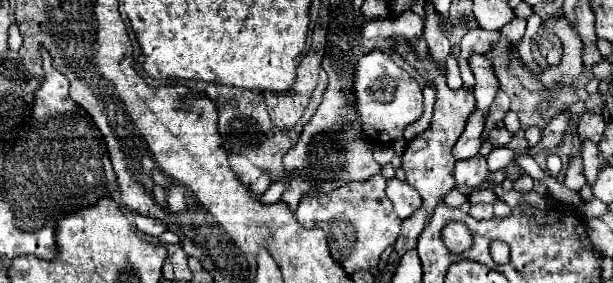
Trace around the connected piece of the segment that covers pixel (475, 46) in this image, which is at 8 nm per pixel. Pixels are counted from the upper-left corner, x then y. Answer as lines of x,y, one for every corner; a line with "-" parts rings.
471,29
463,41
461,41
461,53
459,53
459,69
461,69
461,79
465,87
473,87
473,71
469,67
469,57
473,53
487,53
497,41
499,41
499,31
485,31
485,29

